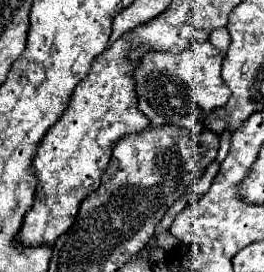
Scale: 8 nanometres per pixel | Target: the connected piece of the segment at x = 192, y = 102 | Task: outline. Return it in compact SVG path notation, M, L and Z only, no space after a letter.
M209 41L191 43L181 53L145 53L141 57L141 65L133 75L139 111L149 117L153 127L173 123L193 129L193 133L201 133L205 129L201 111L213 111L225 105L229 99L229 87L225 81L221 81L221 61L223 53Z

